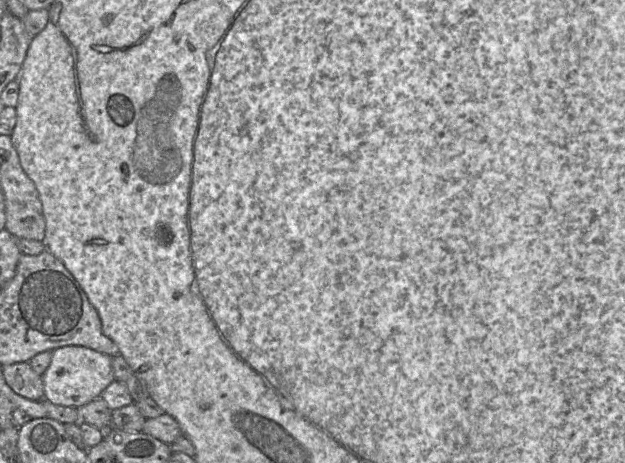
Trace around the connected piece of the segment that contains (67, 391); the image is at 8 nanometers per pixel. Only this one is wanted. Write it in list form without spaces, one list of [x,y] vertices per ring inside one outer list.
[[[64,346],[52,351],[49,367],[42,375],[44,398],[55,405],[80,407],[101,396],[115,380],[112,356],[83,346]]]

